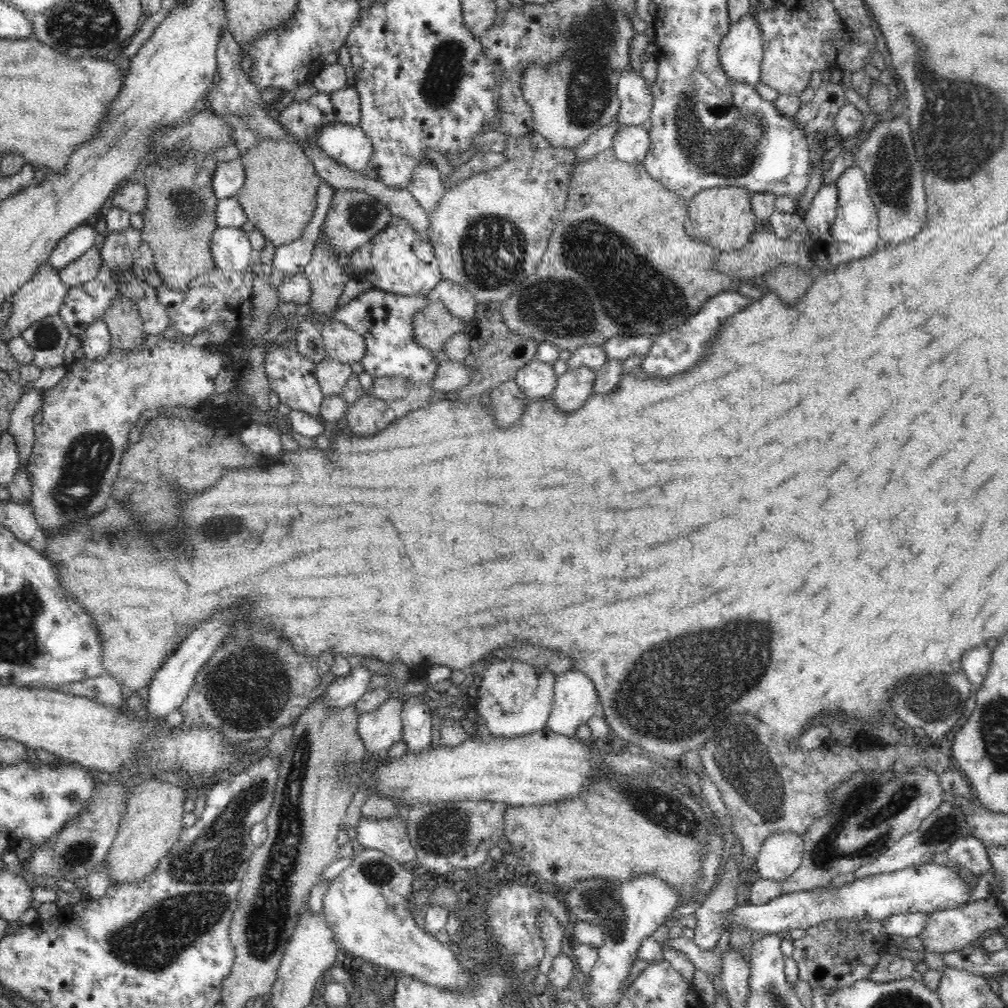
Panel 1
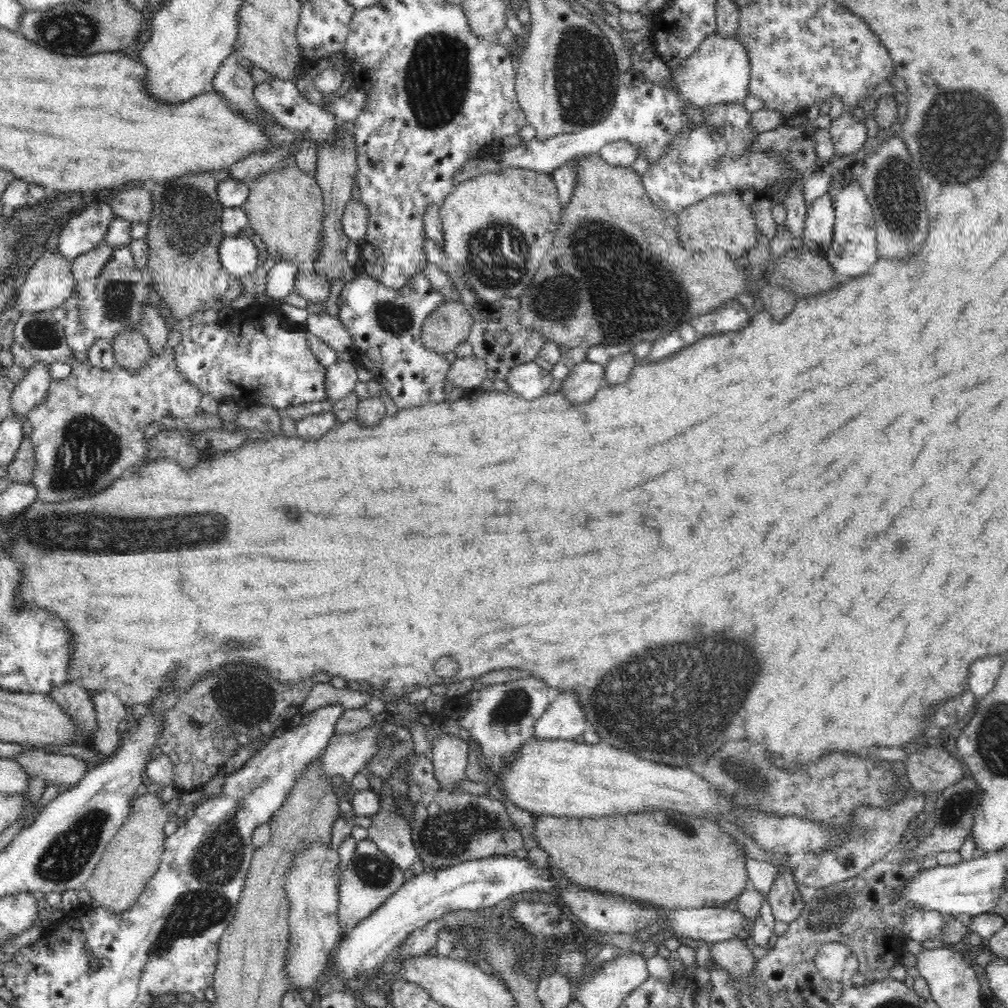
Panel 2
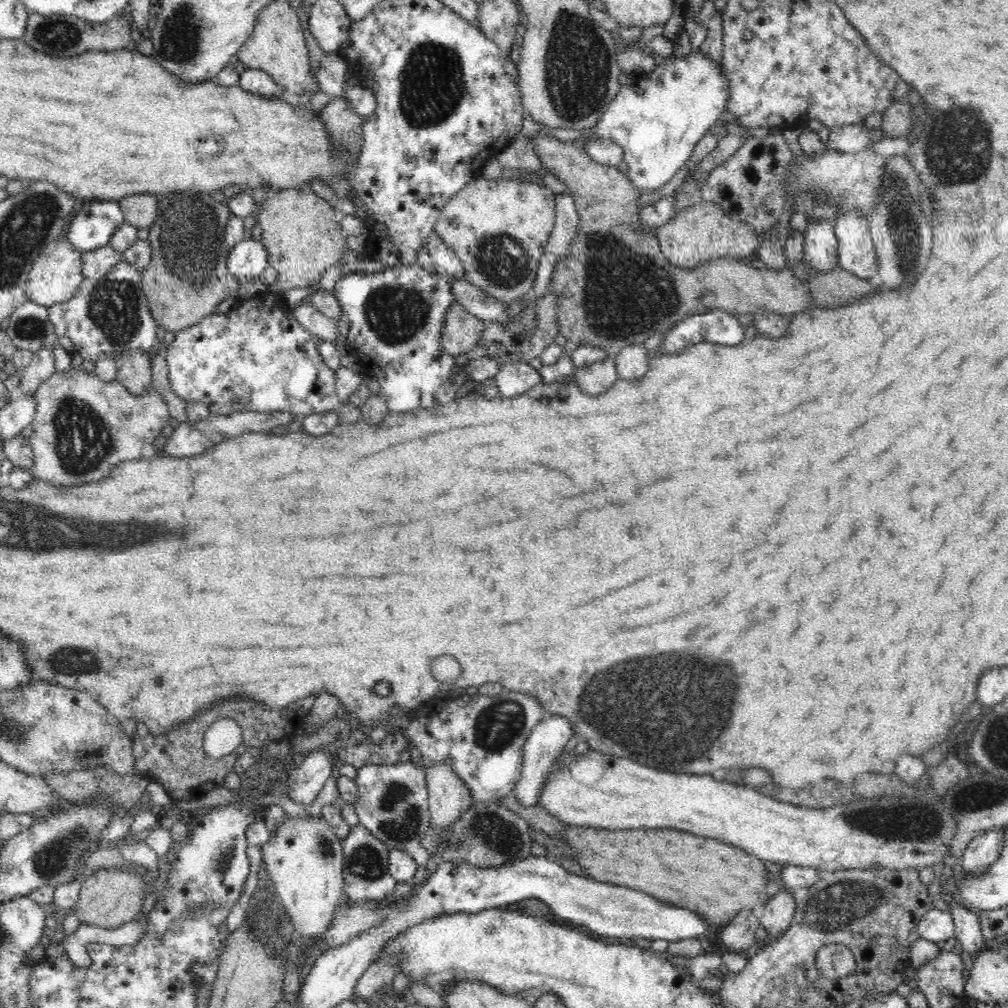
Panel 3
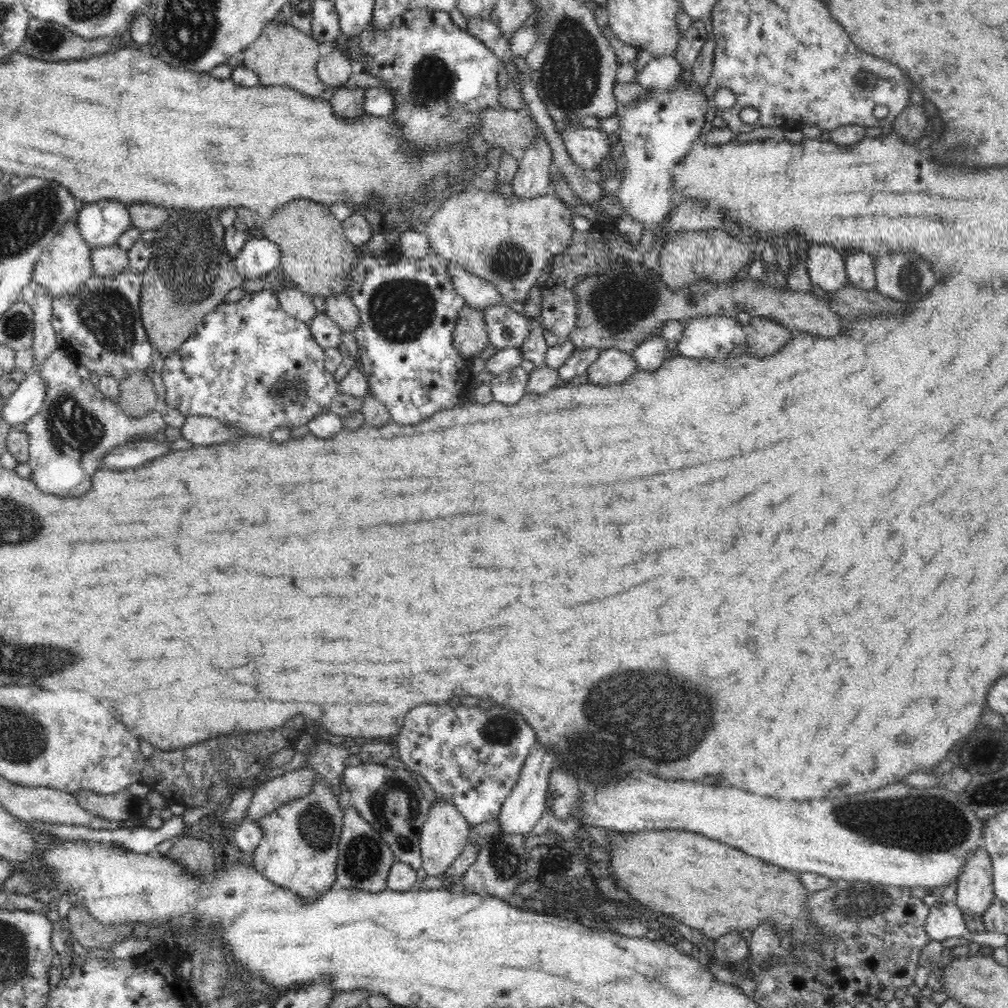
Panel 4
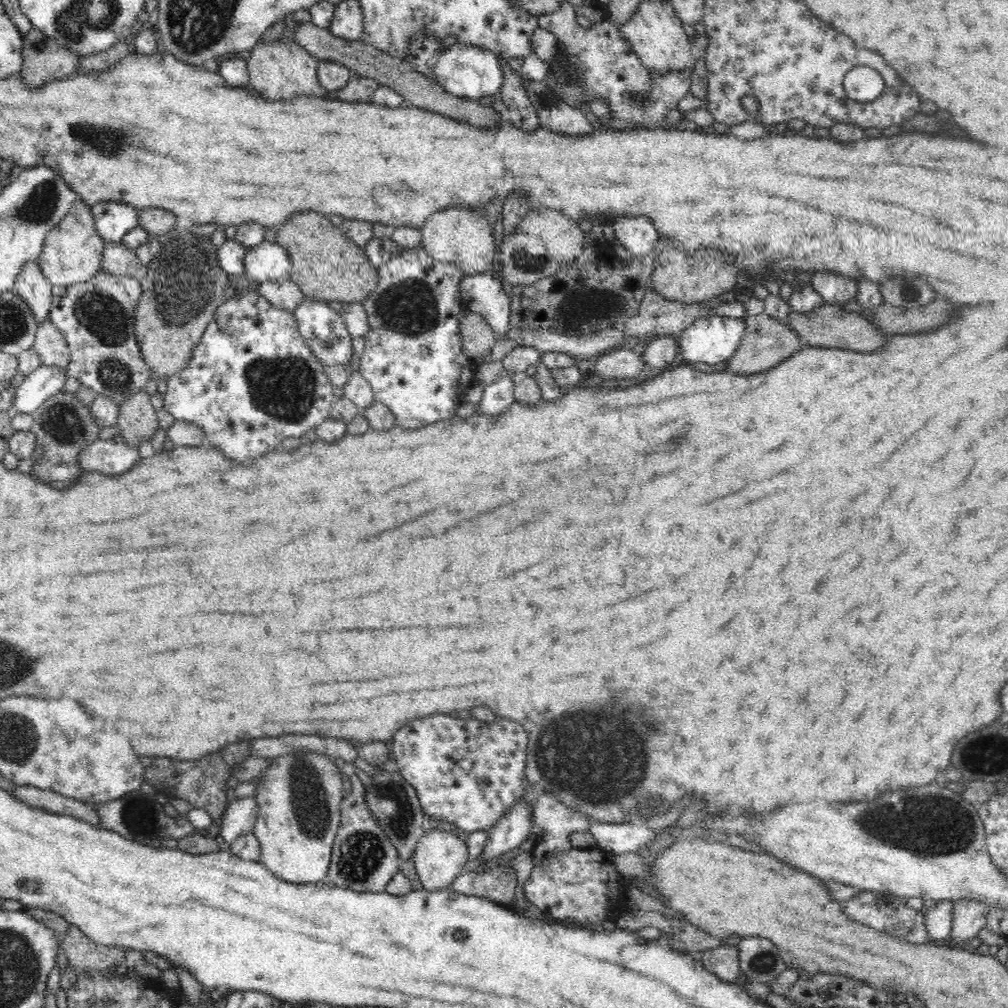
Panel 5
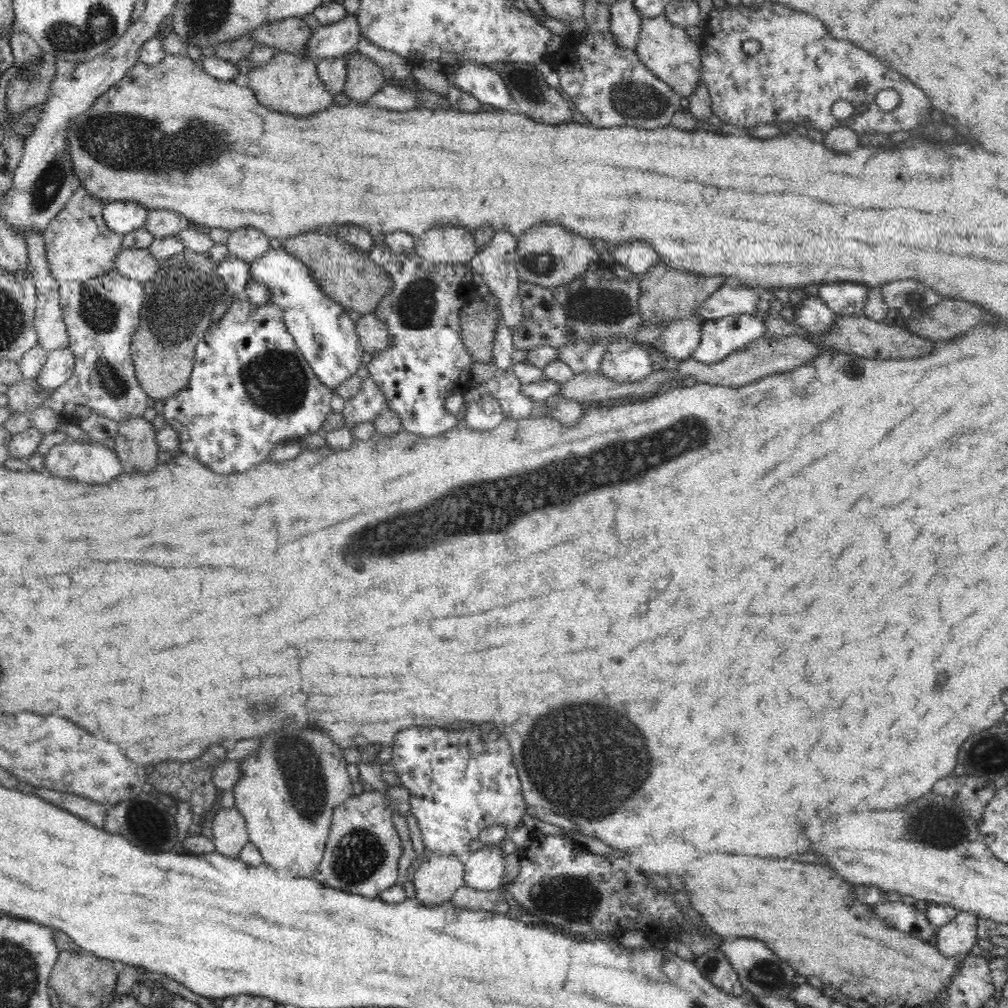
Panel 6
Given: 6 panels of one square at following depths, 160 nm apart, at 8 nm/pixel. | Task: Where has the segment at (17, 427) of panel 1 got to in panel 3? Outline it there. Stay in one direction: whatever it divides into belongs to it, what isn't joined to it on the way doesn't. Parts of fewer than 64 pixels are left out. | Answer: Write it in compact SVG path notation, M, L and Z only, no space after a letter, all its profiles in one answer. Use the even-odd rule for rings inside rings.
M48 347L33 352L31 364L18 372L21 375L21 382L17 393L36 394L40 384L54 374L55 365L54 353Z

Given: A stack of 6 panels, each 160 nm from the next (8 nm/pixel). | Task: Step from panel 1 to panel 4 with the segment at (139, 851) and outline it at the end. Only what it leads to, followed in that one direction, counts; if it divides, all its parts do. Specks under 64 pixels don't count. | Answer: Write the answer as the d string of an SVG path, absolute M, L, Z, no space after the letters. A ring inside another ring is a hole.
M75 904L67 915L70 944L80 944L84 948L108 950L112 944L128 938L134 924L102 924L98 922L81 904Z

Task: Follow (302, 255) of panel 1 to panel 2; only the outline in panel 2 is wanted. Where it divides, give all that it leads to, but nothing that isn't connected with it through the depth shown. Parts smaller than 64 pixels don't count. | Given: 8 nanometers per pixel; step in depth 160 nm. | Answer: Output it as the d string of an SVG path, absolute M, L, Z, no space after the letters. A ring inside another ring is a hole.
M280 262L267 272L267 285L265 286L265 293L274 299L286 300L286 297L292 295L294 291L294 284L296 277L300 272L300 268L293 262Z

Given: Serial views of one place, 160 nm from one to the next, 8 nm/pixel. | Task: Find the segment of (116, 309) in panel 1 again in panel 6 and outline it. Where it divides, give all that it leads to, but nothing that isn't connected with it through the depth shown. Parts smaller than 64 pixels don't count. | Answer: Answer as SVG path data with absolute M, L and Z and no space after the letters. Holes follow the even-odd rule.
M144 417L122 420L115 436L114 451L124 471L148 472L158 464L157 432Z

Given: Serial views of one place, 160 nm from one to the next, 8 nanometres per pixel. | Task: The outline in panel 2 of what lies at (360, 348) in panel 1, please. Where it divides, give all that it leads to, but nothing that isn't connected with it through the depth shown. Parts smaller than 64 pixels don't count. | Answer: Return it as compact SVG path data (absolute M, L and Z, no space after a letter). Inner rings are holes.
M323 312L309 314L304 327L336 352L348 351L352 346L352 337L339 317Z

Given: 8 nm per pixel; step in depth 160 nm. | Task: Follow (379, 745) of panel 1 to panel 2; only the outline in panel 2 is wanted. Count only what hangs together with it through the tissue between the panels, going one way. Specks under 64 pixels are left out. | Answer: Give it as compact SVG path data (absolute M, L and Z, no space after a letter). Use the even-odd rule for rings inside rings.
M373 722L368 728L356 732L356 734L334 734L326 748L321 751L319 762L324 774L327 776L342 776L346 783L352 781L355 774L364 768L369 758L377 751L377 736L381 733L382 725Z

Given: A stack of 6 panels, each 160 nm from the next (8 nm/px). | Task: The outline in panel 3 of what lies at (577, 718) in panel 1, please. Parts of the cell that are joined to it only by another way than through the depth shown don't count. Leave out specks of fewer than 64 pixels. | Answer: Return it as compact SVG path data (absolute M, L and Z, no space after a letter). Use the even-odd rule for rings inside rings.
M546 716L538 726L534 726L532 734L527 738L523 748L523 767L513 794L516 800L524 806L534 806L540 800L540 792L550 776L550 770L566 743L574 735L572 725L568 718L563 716Z

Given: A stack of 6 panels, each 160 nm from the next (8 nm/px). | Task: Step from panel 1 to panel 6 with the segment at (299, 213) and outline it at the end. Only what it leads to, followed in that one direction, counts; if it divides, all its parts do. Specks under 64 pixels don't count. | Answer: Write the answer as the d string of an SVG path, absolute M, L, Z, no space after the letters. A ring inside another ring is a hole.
M324 230L304 232L293 238L282 240L282 246L293 257L308 265L312 277L324 294L347 310L360 315L372 314L380 300L390 290L390 275L367 254L335 235L328 236Z

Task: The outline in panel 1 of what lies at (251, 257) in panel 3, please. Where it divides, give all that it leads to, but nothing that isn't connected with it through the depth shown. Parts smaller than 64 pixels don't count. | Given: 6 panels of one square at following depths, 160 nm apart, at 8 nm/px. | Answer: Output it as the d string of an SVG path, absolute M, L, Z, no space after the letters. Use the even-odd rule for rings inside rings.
M218 227L210 240L210 250L216 267L224 271L249 270L252 247L248 238L248 234L242 229Z

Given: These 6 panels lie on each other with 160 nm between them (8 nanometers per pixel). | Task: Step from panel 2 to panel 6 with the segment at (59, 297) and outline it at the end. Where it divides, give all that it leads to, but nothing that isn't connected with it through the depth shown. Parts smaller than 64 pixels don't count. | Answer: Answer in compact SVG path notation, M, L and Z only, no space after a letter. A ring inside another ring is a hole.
M77 183L74 194L62 207L62 210L55 216L54 221L50 222L49 228L44 230L43 238L46 245L46 255L50 265L50 274L58 282L74 281L83 283L91 278L108 274L114 268L114 262L118 258L118 252L122 250L122 237L115 234L104 221L102 208L105 202L90 195L84 185Z

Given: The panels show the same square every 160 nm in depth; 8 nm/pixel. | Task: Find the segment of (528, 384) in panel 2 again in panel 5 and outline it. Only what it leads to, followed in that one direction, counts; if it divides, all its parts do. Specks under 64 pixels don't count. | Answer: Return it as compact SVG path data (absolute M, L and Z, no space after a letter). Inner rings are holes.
M502 374L496 382L485 385L476 413L498 416L514 402L514 381L511 375Z

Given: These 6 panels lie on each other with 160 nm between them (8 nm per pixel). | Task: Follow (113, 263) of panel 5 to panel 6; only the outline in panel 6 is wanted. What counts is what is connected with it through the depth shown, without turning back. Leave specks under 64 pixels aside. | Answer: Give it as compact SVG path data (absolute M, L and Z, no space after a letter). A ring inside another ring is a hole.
M122 249L114 262L114 268L126 278L145 284L160 270L159 260L150 249Z

